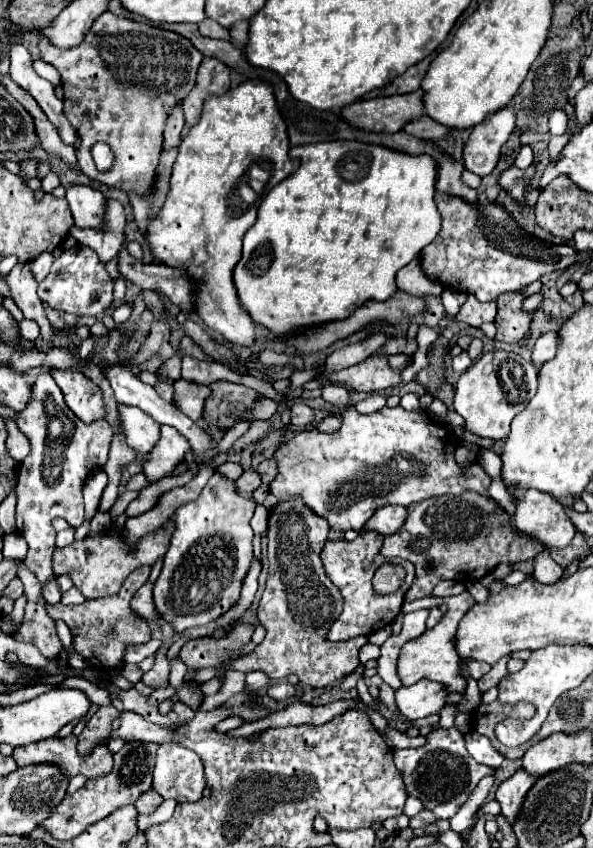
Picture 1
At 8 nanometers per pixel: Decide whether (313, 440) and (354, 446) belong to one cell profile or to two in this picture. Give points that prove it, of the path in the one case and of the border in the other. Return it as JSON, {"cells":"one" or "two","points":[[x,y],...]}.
{"cells":"one","points":[[324,440]]}

